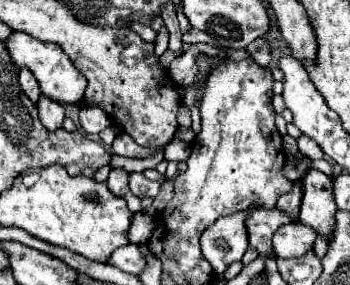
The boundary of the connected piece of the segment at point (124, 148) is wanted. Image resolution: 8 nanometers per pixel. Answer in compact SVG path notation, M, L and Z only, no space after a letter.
M119 133L119 135L115 137L115 141L113 141L111 147L113 147L113 153L115 153L115 155L123 155L123 157L131 157L133 159L143 159L147 157L147 155L155 153L155 151L151 151L151 149L145 149L145 147L137 145L127 133Z

